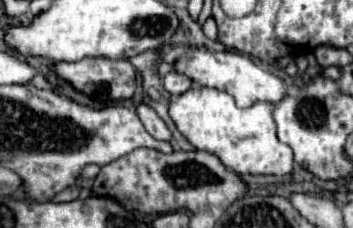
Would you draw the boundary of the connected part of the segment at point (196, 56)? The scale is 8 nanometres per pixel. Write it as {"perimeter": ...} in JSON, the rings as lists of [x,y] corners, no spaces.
{"perimeter":[[[192,49],[184,55],[180,55],[174,61],[174,69],[190,81],[204,85],[204,87],[216,87],[220,91],[226,91],[234,97],[238,107],[250,107],[256,101],[270,101],[278,103],[286,93],[284,93],[284,83],[278,75],[260,69],[248,55],[238,53],[238,51],[206,51],[206,49]]]}

